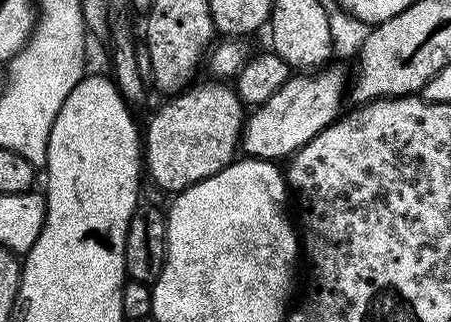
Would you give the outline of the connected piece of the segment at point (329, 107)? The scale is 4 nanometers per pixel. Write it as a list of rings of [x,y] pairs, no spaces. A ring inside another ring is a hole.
[[[328,64],[315,72],[303,71],[291,76],[281,91],[277,91],[277,95],[254,106],[246,114],[243,123],[242,152],[249,157],[278,162],[279,157],[290,158],[292,153],[305,147],[305,143],[309,143],[309,139],[318,134],[315,125],[332,125],[340,116],[339,108],[343,105],[343,97],[345,101],[345,90],[349,85],[349,73],[335,64]]]

